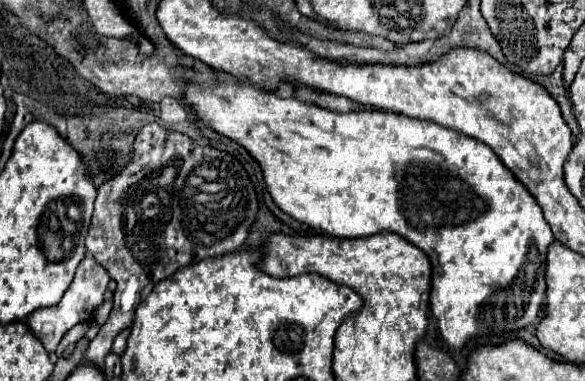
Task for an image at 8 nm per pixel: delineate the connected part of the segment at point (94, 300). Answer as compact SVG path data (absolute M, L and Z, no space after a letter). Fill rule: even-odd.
M86 255L82 259L82 263L78 265L76 277L72 281L72 285L68 287L66 295L60 299L58 305L48 307L48 309L38 309L28 317L28 329L42 341L42 345L46 347L46 351L54 351L60 343L60 339L64 337L66 331L70 331L74 325L84 323L84 321L92 321L94 317L94 309L104 301L104 291L108 287L110 277L106 275L106 269L98 263L94 263L94 259L90 259L90 255Z

